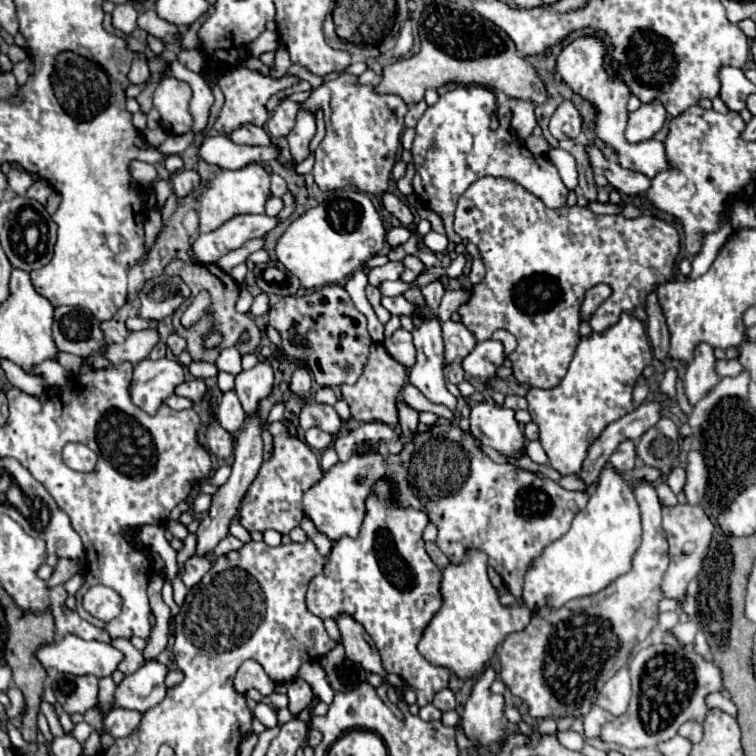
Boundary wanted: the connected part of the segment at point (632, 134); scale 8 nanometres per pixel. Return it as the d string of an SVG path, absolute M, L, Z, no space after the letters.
M657 100L643 104L639 110L629 114L629 124L625 130L627 142L635 144L653 138L663 128L665 120L667 120L667 112Z

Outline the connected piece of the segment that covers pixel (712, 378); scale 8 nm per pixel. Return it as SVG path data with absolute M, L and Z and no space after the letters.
M699 344L695 350L695 360L687 364L687 374L683 378L685 394L695 406L701 398L705 398L719 382L719 374L715 372L715 356L709 344Z

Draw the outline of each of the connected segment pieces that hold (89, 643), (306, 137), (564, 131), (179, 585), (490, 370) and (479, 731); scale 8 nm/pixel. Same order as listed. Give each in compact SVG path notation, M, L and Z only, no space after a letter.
M67 634L61 642L39 648L37 658L45 668L55 668L57 672L105 678L117 670L123 654L111 644Z
M301 110L297 114L297 124L295 128L291 130L291 134L287 136L289 140L289 148L291 148L291 156L293 160L299 164L303 162L307 156L309 156L309 142L313 140L317 132L317 126L315 126L315 118L311 112L307 110Z
M563 100L559 108L555 110L549 130L557 140L567 140L567 138L577 138L581 134L581 114L573 106L573 102Z
M179 576L171 578L171 586L173 586L173 600L177 602L177 606L181 606L183 600L185 600L185 596L187 596L187 588L185 588L185 584L181 582Z
M483 340L477 342L475 350L463 360L463 370L467 372L467 376L485 380L495 376L497 368L503 366L503 360L505 360L503 344L497 340Z
M487 668L477 678L477 684L471 692L471 698L465 704L461 718L465 736L469 740L475 740L483 748L491 744L499 744L507 736L507 720L503 720L505 698L489 690L493 680L495 680L493 668Z

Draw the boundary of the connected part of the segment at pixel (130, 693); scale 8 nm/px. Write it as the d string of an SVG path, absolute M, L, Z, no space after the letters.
M157 660L145 662L143 668L139 668L131 676L125 676L125 680L117 686L115 706L137 710L137 712L147 712L157 702L161 702L161 698L165 698L167 672L169 672L167 666Z

